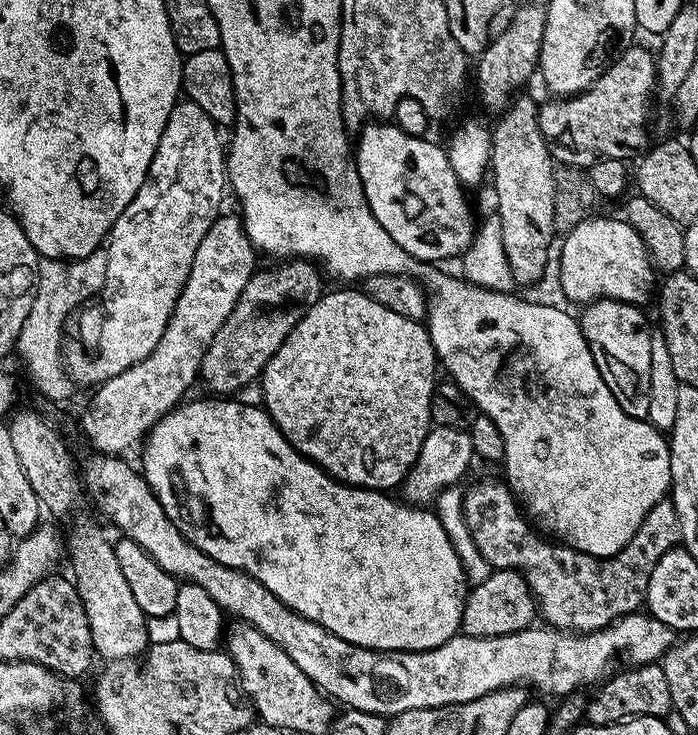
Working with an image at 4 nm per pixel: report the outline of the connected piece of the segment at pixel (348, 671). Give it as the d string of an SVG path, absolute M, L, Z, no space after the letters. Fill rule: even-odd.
M92 454L92 457L82 464L82 488L85 493L92 495L94 503L100 507L100 512L106 519L112 520L114 527L120 531L121 537L138 542L162 570L166 570L177 581L196 583L206 590L206 594L217 603L221 611L229 617L261 631L271 642L276 643L294 660L299 670L333 701L341 700L348 708L357 708L370 714L378 714L391 718L406 710L422 710L423 708L441 708L447 704L461 704L470 702L474 698L482 698L499 688L513 686L531 686L540 692L549 692L557 698L565 698L577 690L584 690L587 684L595 685L603 681L617 667L616 656L628 660L629 665L655 664L663 657L664 653L677 643L678 636L671 628L647 614L633 614L615 620L597 632L577 634L566 632L551 626L536 628L529 626L519 632L511 632L505 636L465 636L457 634L451 636L442 646L431 648L425 652L379 652L373 648L354 646L354 642L346 642L346 638L338 638L330 630L326 630L318 622L290 610L290 606L283 604L278 597L270 594L262 582L258 582L250 574L237 568L222 566L214 558L210 558L198 546L194 546L174 526L172 519L162 510L158 498L153 494L152 488L139 471L136 472L130 465L116 454Z

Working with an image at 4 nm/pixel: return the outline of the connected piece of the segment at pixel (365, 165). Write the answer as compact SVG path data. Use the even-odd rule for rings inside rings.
M369 122L359 129L360 141L354 144L354 159L366 202L378 218L382 230L414 258L425 262L444 262L451 256L459 257L471 247L474 239L472 208L468 205L465 185L461 184L458 174L448 161L447 151L440 148L432 138L406 134L394 122Z

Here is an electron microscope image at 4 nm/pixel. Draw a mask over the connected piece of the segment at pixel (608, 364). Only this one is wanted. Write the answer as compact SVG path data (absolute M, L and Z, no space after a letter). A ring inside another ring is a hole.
M598 299L585 307L584 313L579 313L580 329L590 346L590 354L594 354L594 362L598 366L598 374L610 386L610 394L622 406L627 416L639 420L647 420L650 410L650 342L654 335L653 329L648 329L648 320L643 316L641 309L635 304L624 304L622 301Z

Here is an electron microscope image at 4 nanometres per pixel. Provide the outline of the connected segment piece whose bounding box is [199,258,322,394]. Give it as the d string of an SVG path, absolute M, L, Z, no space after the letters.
M303 258L280 262L277 268L257 271L246 282L246 290L238 298L230 318L222 322L214 342L202 358L199 379L212 394L236 394L241 388L261 379L264 367L274 358L278 346L286 342L290 330L298 326L310 306L322 295L320 276L322 272L313 261Z

